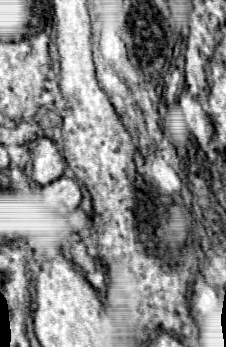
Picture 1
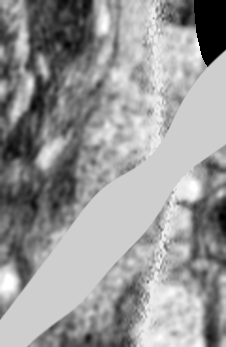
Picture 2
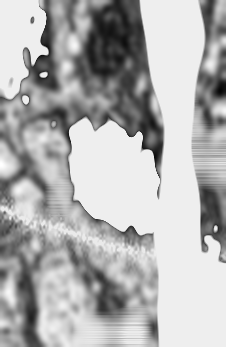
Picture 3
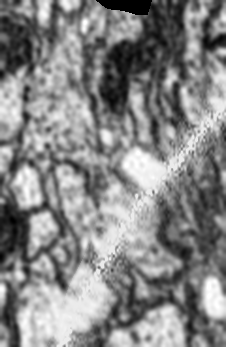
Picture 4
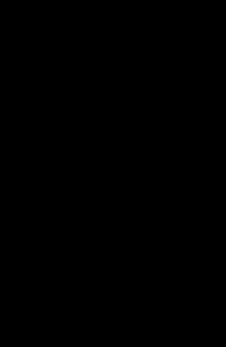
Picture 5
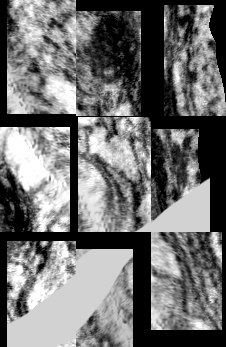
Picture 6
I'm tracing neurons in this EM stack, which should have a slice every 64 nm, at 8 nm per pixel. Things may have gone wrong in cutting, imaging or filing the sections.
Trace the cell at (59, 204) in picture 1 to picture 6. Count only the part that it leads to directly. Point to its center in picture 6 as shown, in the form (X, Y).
(48, 206)

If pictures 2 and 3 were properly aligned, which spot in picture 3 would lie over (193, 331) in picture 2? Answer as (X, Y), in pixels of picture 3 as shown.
(50, 310)

